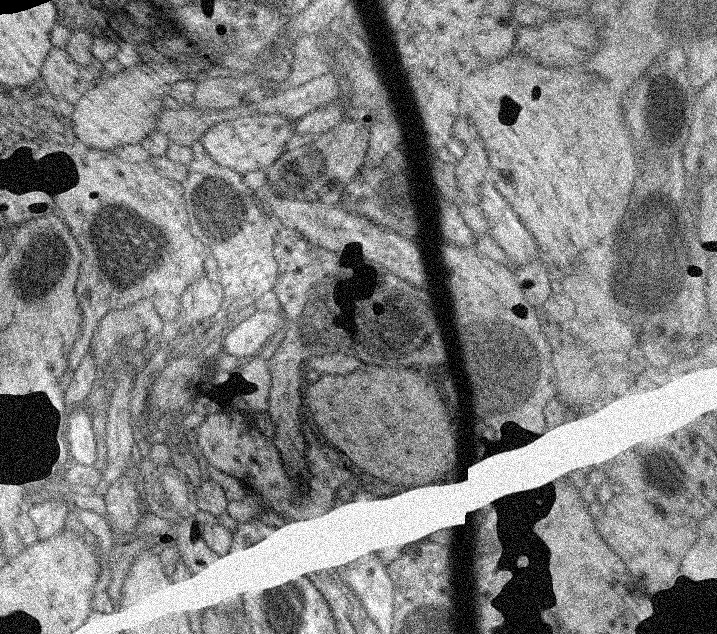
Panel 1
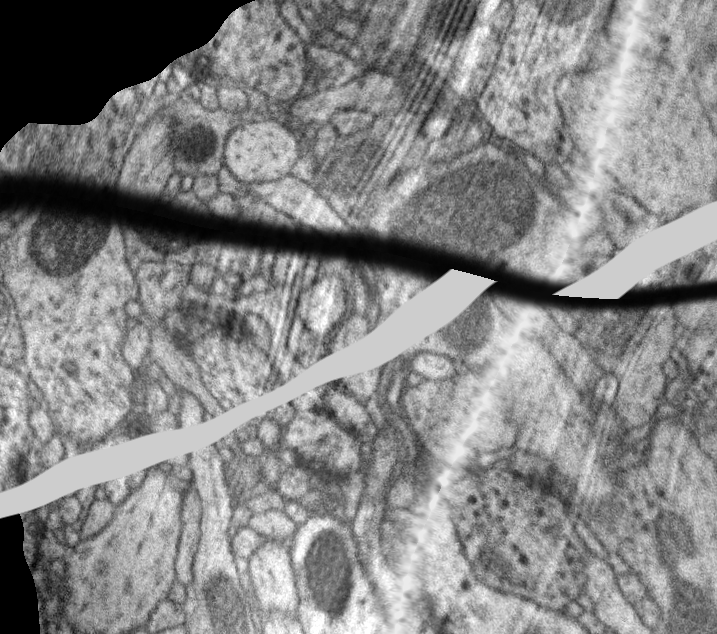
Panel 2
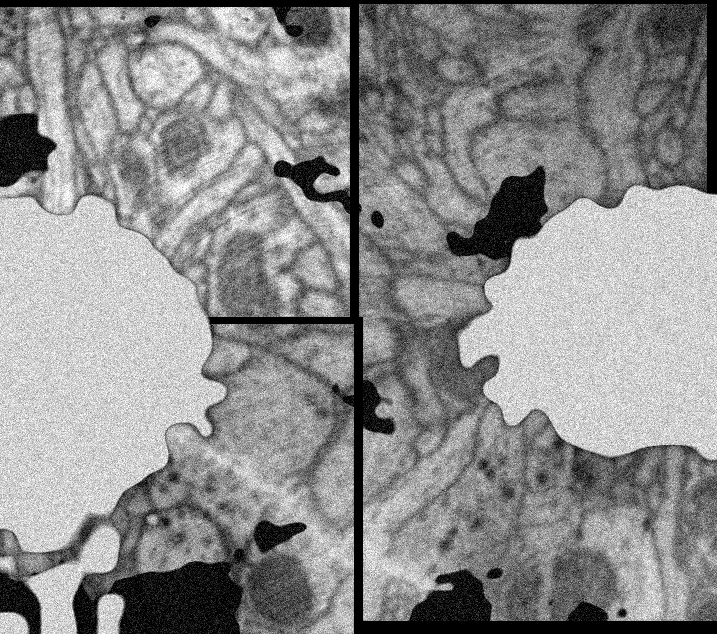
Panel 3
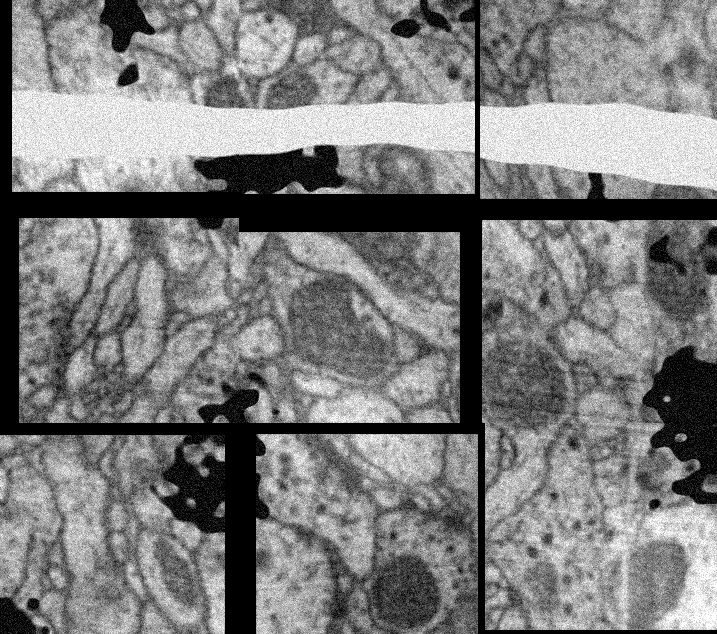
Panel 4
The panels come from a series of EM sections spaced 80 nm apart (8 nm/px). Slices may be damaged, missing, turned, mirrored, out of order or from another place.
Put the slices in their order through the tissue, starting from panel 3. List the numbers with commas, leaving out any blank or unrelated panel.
3, 4, 1, 2

